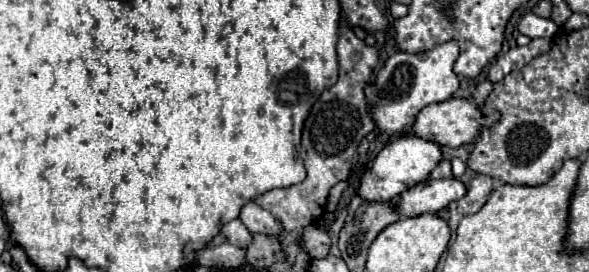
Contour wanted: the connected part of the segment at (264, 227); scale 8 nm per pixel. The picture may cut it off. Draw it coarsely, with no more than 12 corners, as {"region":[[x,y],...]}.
{"region":[[247,202],[239,220],[249,232],[281,234],[281,224],[255,202]]}

